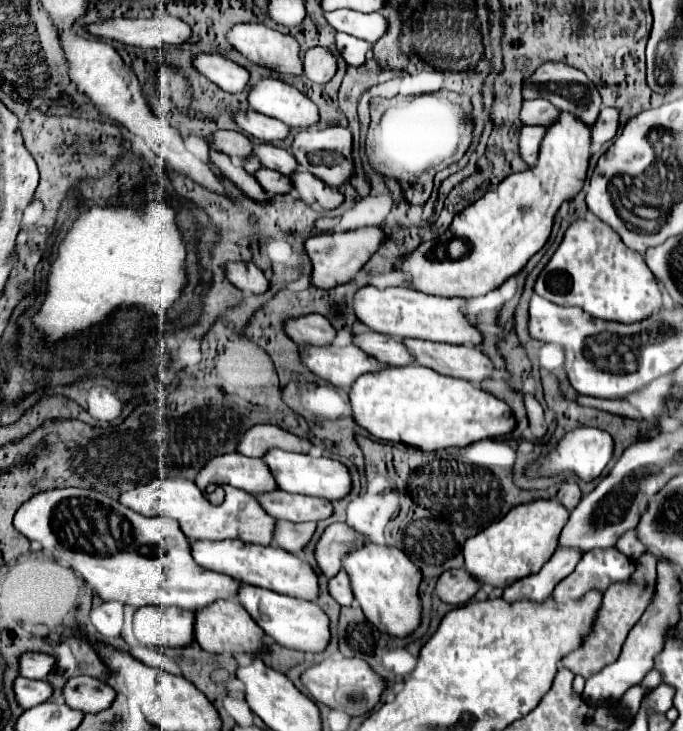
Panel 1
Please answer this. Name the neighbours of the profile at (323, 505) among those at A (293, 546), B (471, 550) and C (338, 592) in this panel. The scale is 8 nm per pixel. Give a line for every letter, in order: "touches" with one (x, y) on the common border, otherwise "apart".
A: touches (297, 522)
B: apart
C: apart

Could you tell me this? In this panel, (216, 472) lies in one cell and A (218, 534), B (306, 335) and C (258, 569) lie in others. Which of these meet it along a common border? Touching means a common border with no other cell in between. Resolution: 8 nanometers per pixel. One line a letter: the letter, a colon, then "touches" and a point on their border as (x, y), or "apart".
A: touches (239, 488)
B: apart
C: apart

